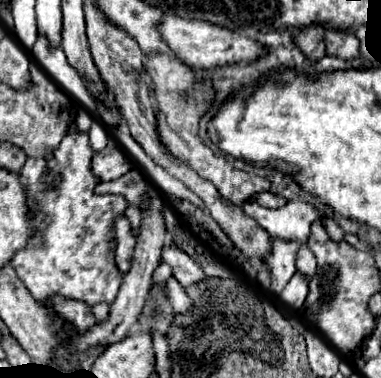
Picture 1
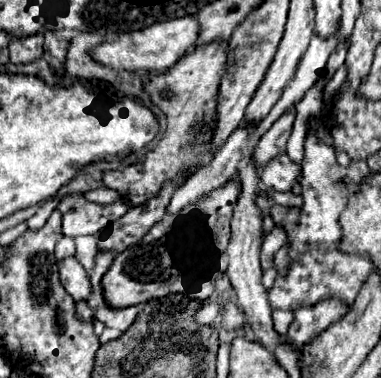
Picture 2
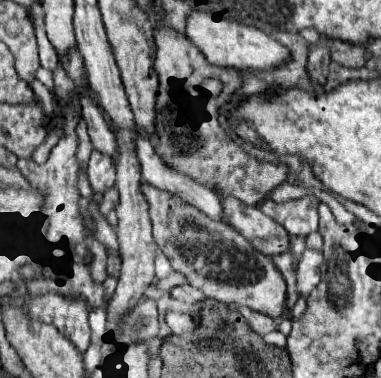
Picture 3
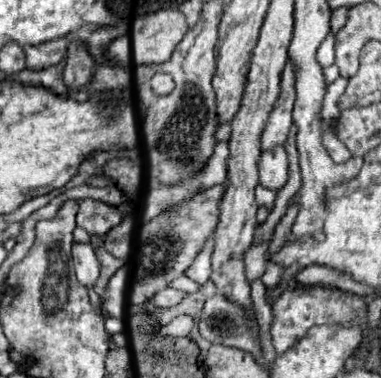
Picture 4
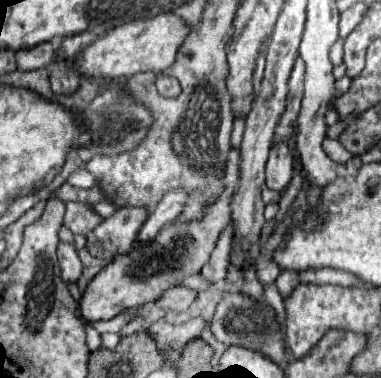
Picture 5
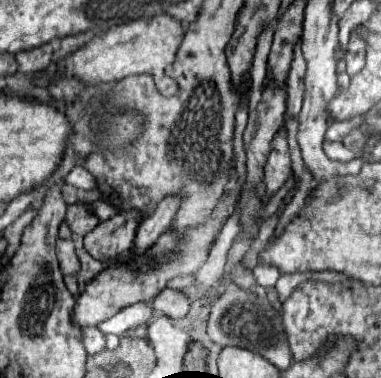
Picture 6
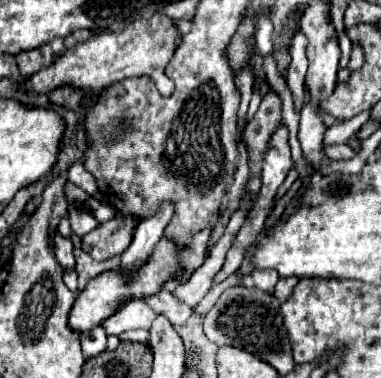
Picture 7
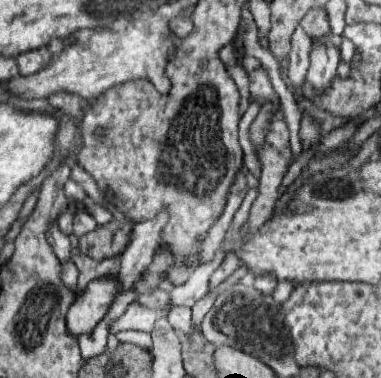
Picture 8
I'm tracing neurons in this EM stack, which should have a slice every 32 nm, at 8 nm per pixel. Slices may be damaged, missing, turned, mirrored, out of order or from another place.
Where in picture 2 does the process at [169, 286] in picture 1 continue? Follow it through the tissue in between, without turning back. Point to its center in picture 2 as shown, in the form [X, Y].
[206, 316]

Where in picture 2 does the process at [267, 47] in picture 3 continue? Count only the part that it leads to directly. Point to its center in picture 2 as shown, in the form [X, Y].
[155, 48]

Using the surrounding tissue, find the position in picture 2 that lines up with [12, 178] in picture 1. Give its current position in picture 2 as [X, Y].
[379, 180]

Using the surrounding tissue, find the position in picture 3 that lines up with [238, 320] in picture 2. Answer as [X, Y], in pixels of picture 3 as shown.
[137, 323]

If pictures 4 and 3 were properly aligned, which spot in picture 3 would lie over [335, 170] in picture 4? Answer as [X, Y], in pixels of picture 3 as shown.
[44, 170]

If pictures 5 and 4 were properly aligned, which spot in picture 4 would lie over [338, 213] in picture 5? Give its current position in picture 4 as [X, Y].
[332, 214]

